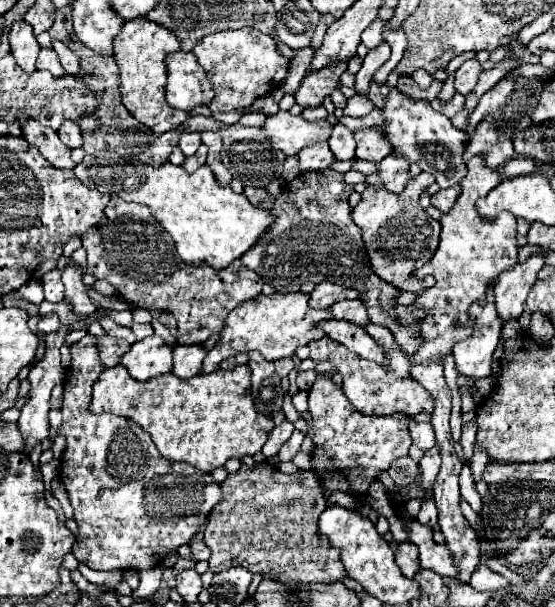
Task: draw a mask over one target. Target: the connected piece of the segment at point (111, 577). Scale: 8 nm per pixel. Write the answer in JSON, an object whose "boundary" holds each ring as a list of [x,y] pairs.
{"boundary":[[[83,563],[79,564],[78,570],[84,577],[87,578],[89,582],[97,585],[104,585],[109,588],[114,588],[122,581],[122,571],[120,570],[95,571]]]}

